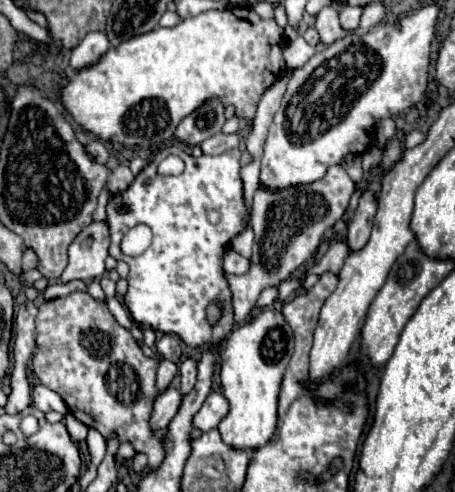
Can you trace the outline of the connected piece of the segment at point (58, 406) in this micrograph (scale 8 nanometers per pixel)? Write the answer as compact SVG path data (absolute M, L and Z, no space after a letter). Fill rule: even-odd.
M38 384L38 386L34 388L34 392L32 392L32 404L34 404L38 410L42 410L42 412L50 412L50 410L56 410L56 412L60 412L60 414L66 414L66 412L68 412L64 400L62 400L56 392L52 392L50 388L46 388L46 386L42 386L42 384Z

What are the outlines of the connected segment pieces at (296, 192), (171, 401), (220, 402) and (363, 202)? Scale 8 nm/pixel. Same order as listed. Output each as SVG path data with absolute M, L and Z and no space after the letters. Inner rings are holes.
M340 164L330 166L324 178L310 184L296 184L282 190L268 190L264 186L258 188L254 194L250 222L254 230L250 270L242 276L226 276L234 296L234 324L246 322L264 288L278 286L282 280L288 280L296 270L300 270L308 260L312 260L324 238L324 232L332 228L346 212L352 192L354 182Z
M172 386L154 402L154 412L150 418L154 432L158 432L170 424L172 416L178 412L180 402L182 402L182 394L178 388L172 388Z
M210 392L208 398L204 400L202 408L196 412L192 424L204 432L216 428L220 420L228 414L228 400L220 392Z
M364 192L352 216L352 222L348 224L348 242L346 242L348 252L354 252L366 246L372 232L374 216L376 216L376 198L372 192Z

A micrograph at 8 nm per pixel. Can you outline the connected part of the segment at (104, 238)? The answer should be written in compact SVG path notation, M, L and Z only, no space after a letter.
M92 222L90 226L86 226L68 250L70 262L60 280L70 282L100 278L106 272L104 260L108 258L108 246L110 232L106 222Z

